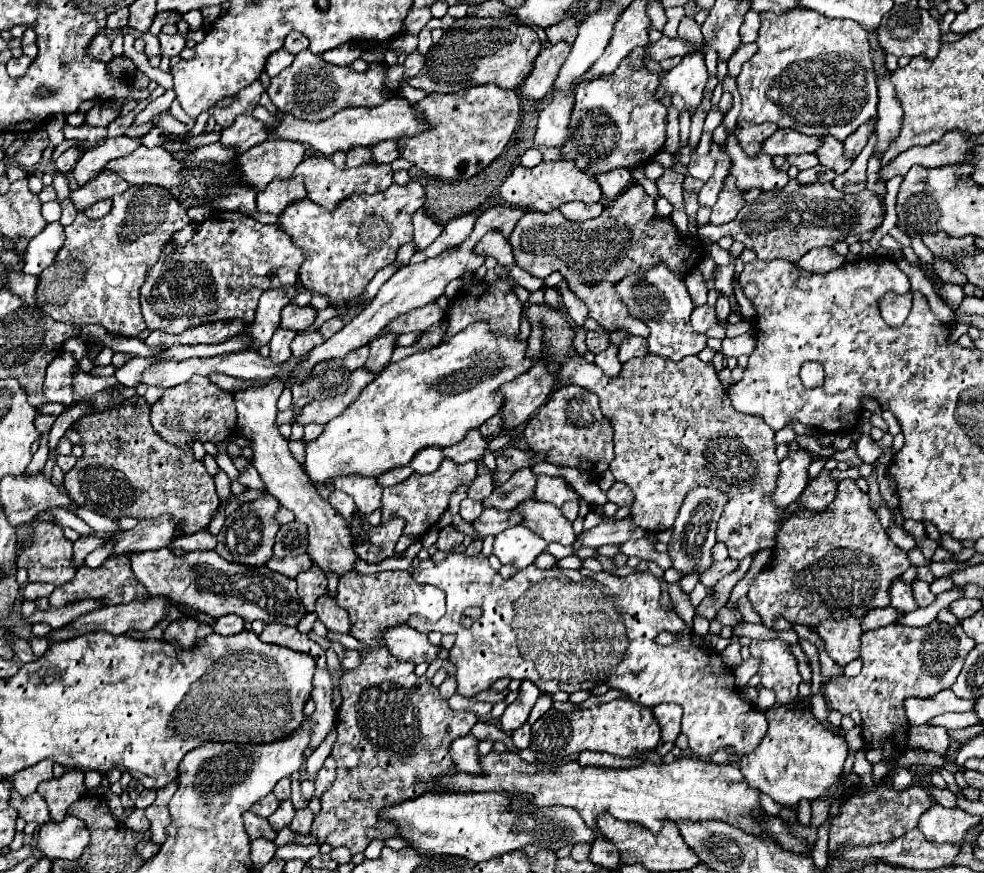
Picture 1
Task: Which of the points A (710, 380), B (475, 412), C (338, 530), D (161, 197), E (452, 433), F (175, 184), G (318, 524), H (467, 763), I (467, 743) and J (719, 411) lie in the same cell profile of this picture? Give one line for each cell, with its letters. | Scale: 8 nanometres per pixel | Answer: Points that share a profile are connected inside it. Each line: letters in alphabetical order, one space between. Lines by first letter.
A J
B E
C G
D
F
H I

